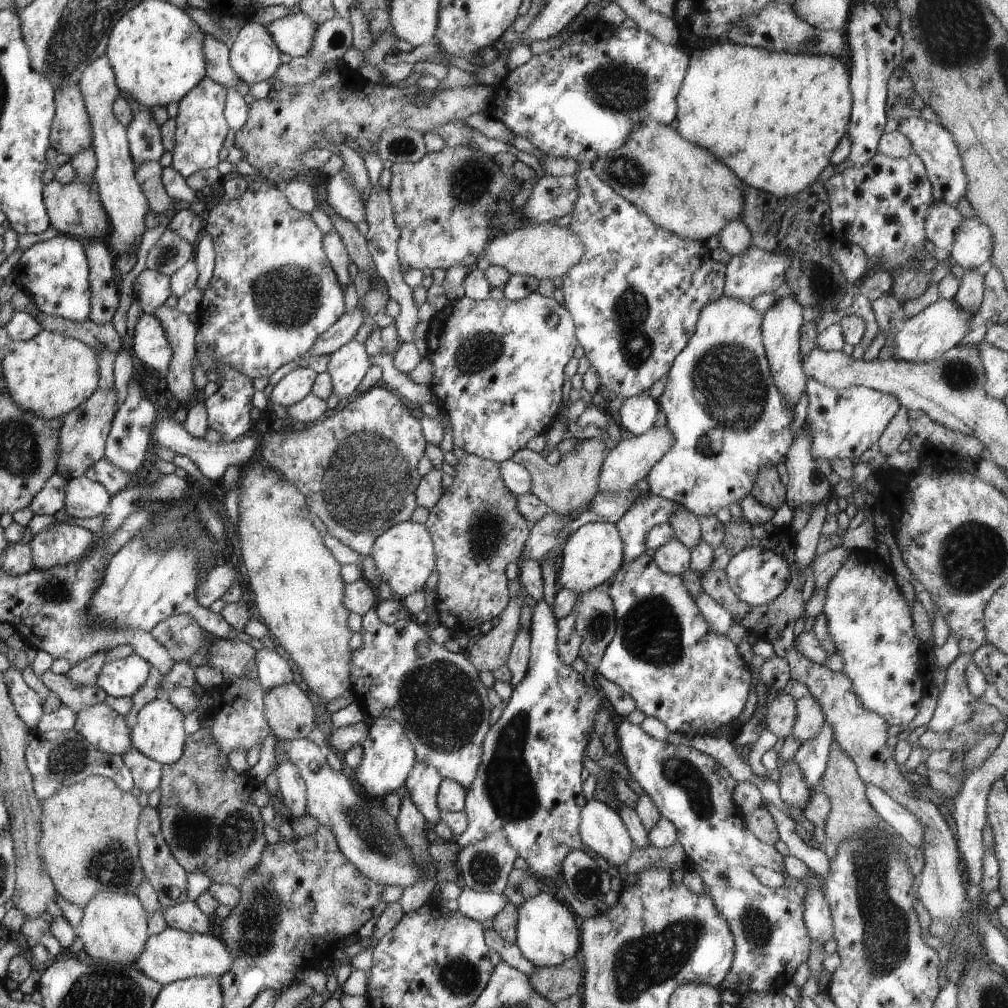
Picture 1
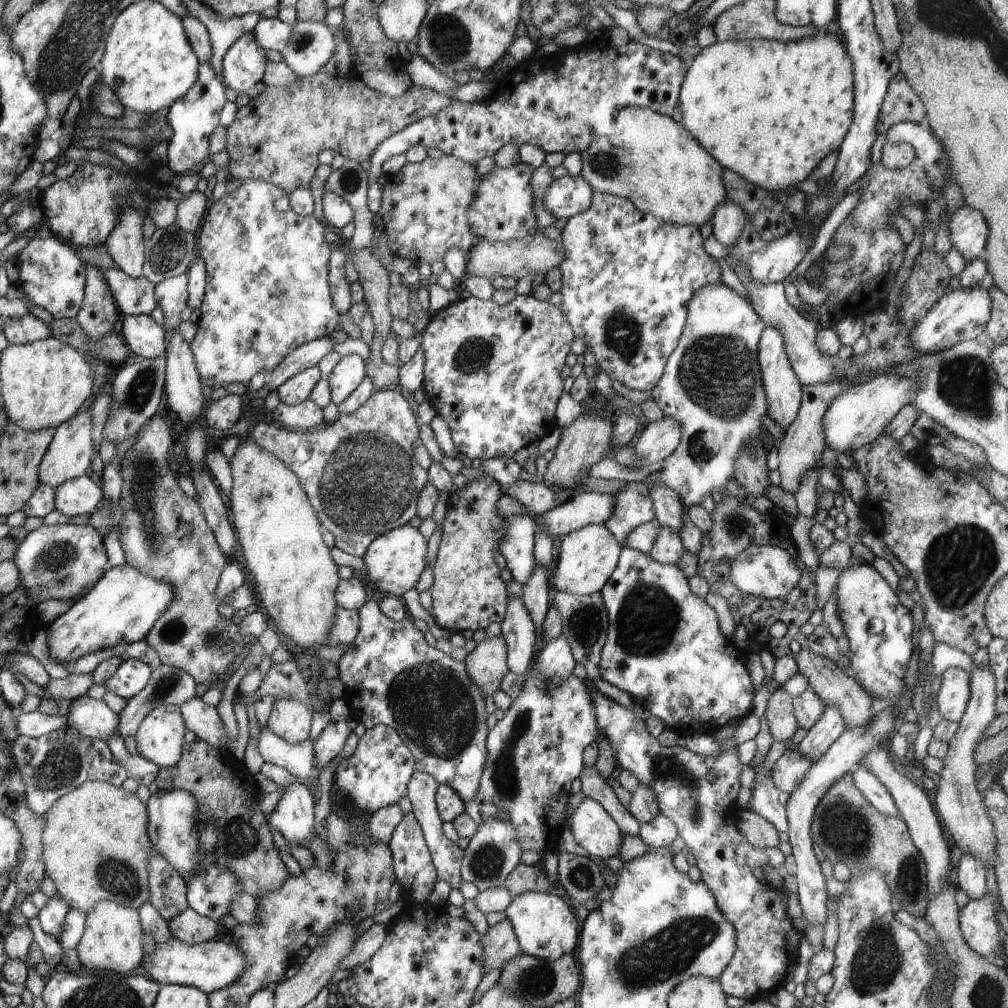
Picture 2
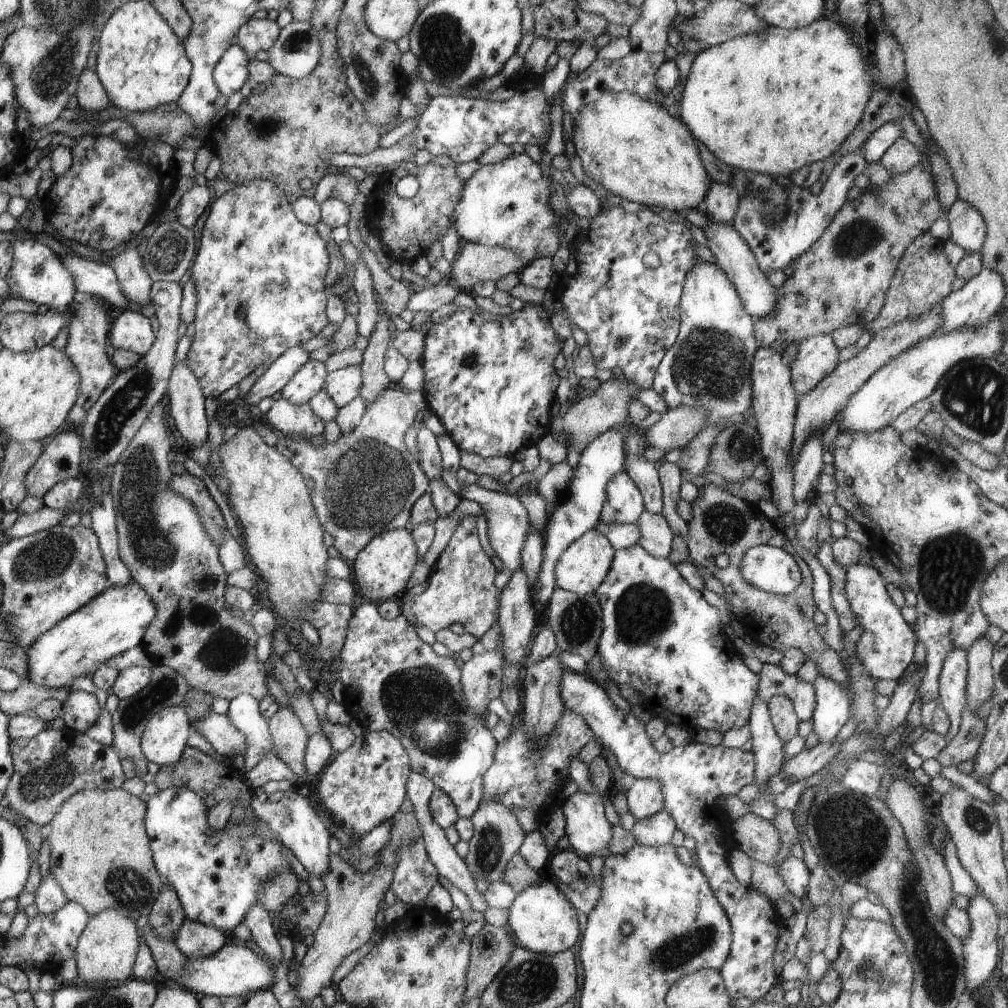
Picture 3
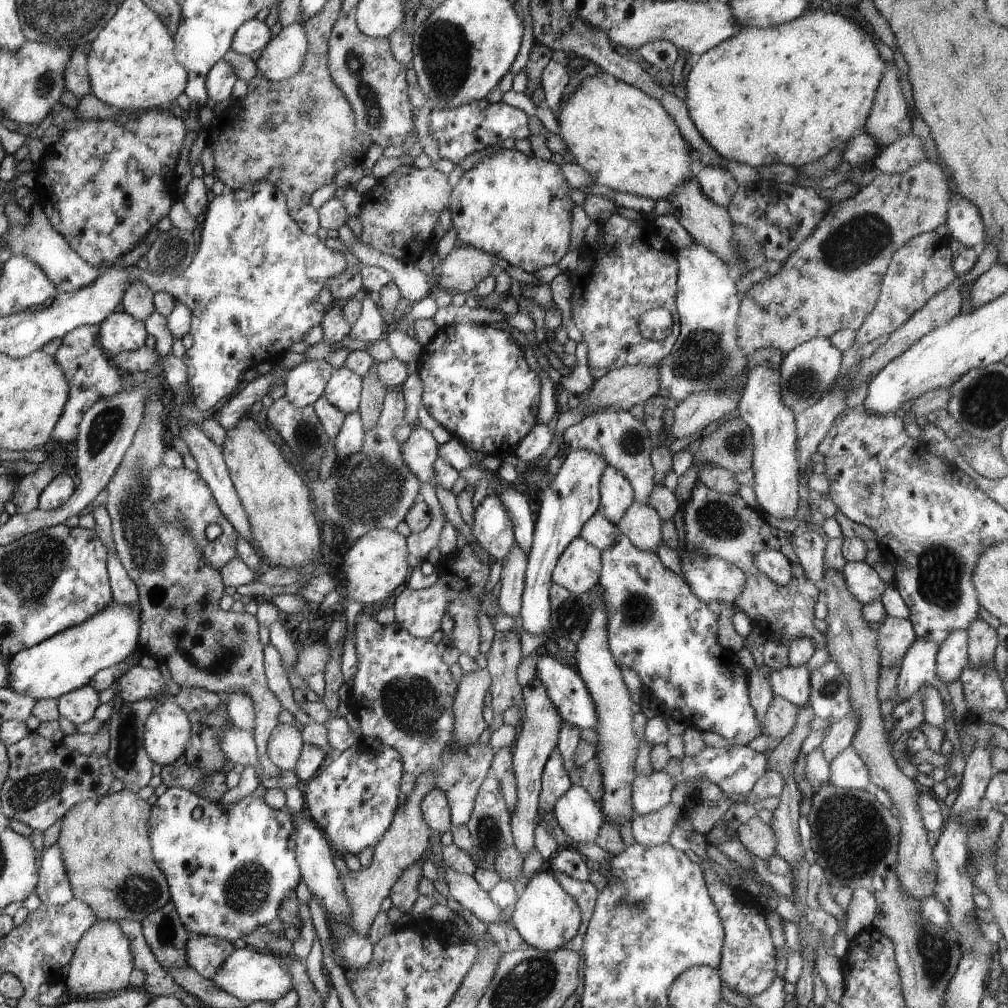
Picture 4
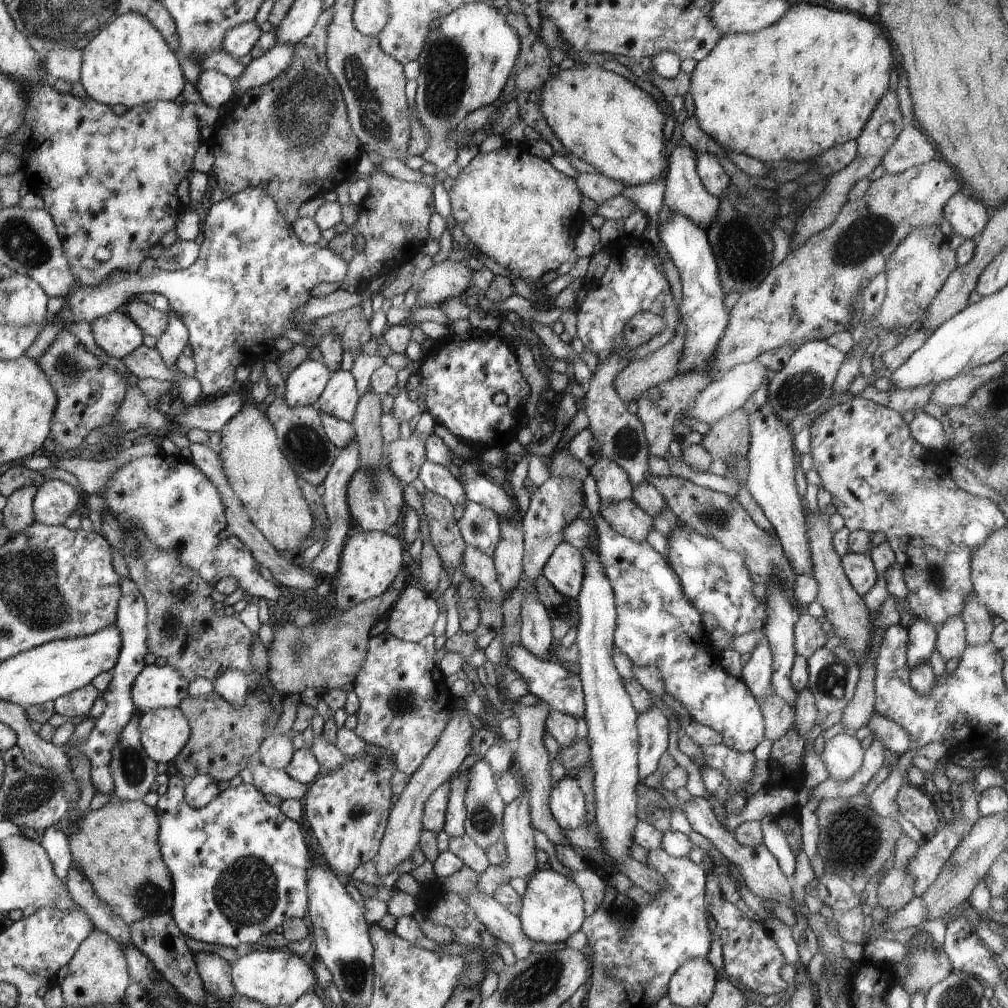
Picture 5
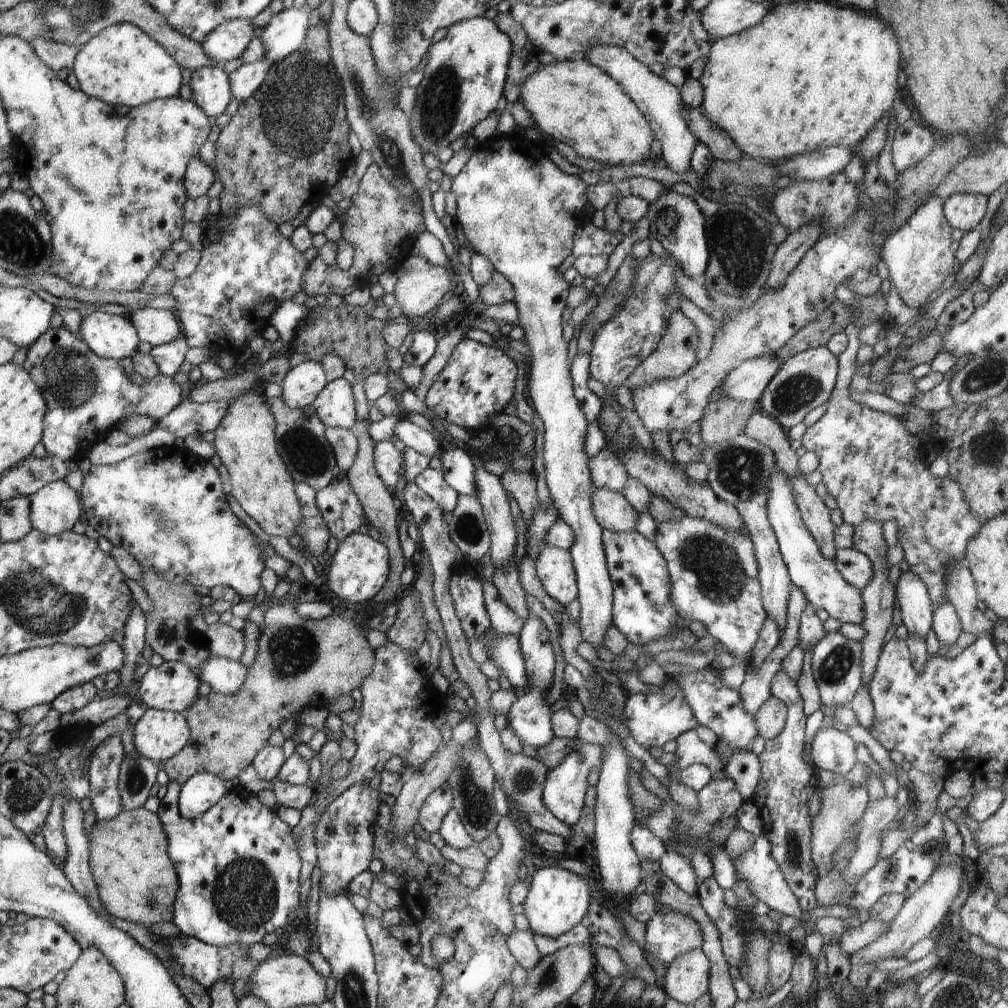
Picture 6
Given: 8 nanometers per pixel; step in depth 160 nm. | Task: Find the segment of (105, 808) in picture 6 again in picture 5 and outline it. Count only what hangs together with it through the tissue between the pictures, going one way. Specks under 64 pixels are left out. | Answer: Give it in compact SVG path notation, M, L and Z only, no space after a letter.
M122 579L121 593L123 598L119 604L117 612L117 622L115 627L121 631L121 652L120 661L114 668L111 668L112 680L103 692L106 706L102 716L95 720L92 732L86 741L77 748L71 748L67 744L62 746L66 754L72 758L75 754L84 753L91 764L91 779L96 793L115 795L115 780L112 773L113 748L121 742L121 732L126 724L130 722L137 705L131 697L131 688L134 680L142 669L147 665L144 661L149 650L147 647L147 604L137 584L130 579Z

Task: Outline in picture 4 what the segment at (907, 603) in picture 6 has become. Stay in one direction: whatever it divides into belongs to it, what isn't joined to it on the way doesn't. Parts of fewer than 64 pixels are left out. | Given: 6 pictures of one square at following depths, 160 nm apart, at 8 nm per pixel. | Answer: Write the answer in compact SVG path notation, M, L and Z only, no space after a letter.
M918 637L914 639L900 662L897 689L901 702L914 696L922 685L929 683L938 689L944 704L950 704L951 696L947 685L940 681L937 675L938 649L939 646L932 639Z

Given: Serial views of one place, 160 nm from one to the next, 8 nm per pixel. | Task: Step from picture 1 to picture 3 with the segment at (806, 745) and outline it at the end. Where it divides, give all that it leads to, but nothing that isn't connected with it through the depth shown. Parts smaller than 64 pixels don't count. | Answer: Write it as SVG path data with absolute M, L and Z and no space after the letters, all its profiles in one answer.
M819 673L812 684L816 693L811 718L813 732L818 734L819 742L834 741L840 728L853 716L851 697L841 684L822 673Z

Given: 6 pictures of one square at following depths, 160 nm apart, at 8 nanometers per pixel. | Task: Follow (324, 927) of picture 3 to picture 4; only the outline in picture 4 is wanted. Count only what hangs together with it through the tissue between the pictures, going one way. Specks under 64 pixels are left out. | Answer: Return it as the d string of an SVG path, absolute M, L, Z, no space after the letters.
M434 771L419 774L416 777L412 792L407 795L404 804L397 808L389 830L385 832L381 842L373 848L371 865L357 873L349 871L348 874L343 875L343 884L351 904L351 916L347 919L347 925L355 931L368 935L370 926L380 911L382 900L392 894L394 883L401 878L409 866L419 863L429 850L430 839L434 832L423 819L421 802L431 790L437 787L436 778L437 774Z

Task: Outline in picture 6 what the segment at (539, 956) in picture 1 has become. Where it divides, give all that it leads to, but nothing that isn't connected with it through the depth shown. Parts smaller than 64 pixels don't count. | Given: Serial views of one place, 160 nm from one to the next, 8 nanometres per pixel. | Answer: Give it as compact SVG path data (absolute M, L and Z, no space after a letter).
M535 864L527 881L529 893L523 902L530 930L556 938L574 928L586 916L593 901L590 886L580 875L552 865Z

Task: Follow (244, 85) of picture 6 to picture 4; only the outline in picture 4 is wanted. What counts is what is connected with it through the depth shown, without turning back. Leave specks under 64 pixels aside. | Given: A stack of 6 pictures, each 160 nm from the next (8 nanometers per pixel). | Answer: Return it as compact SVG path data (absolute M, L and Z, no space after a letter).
M302 23L283 27L255 61L258 76L270 82L289 79L301 70L307 50L308 37Z

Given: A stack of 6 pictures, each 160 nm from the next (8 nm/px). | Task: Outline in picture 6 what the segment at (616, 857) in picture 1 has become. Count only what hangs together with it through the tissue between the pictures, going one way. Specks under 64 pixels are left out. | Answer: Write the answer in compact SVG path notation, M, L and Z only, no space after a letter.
M579 738L575 741L576 746L562 759L562 762L547 772L541 796L544 806L561 823L567 824L569 827L580 820L585 796L590 786L588 774L590 774L592 768L601 768L604 754L604 747L601 747L601 745L588 743L588 741Z

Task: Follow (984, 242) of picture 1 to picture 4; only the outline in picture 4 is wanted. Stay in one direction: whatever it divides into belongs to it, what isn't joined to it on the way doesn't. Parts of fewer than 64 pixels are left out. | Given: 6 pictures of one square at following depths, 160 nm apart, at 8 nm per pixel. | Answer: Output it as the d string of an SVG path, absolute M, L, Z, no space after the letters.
M958 192L950 197L945 223L950 229L949 239L958 240L962 247L979 248L987 238L978 207Z

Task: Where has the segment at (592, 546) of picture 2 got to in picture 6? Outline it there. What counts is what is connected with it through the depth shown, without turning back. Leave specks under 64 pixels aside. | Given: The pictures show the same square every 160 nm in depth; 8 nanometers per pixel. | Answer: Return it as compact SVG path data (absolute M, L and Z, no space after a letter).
M546 546L535 561L538 578L546 594L567 607L577 598L577 582L570 552Z

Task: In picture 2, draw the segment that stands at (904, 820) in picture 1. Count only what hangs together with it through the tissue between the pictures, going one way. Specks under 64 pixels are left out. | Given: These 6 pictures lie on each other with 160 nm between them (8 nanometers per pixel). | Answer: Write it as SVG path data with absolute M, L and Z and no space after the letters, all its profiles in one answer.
M858 765L852 770L854 786L866 797L870 804L882 814L899 816L897 804L894 802L886 785L864 765Z

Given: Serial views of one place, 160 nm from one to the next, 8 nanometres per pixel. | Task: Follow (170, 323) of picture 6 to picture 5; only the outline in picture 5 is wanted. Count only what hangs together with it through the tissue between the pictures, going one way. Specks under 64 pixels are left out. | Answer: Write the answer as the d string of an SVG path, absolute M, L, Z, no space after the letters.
M130 300L126 304L128 315L141 327L146 336L160 338L169 328L168 316L164 312L153 309L149 304L138 300Z

